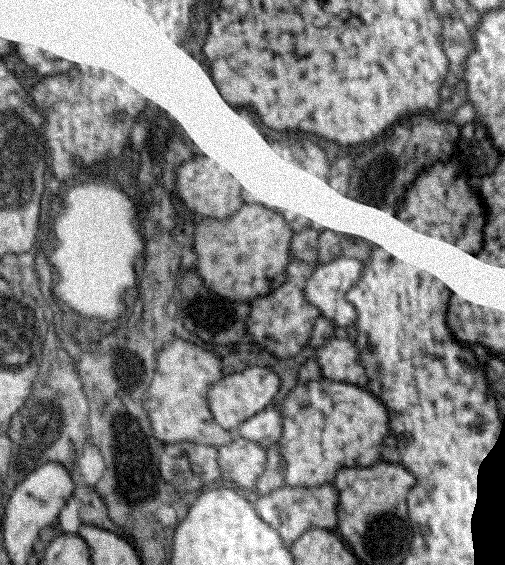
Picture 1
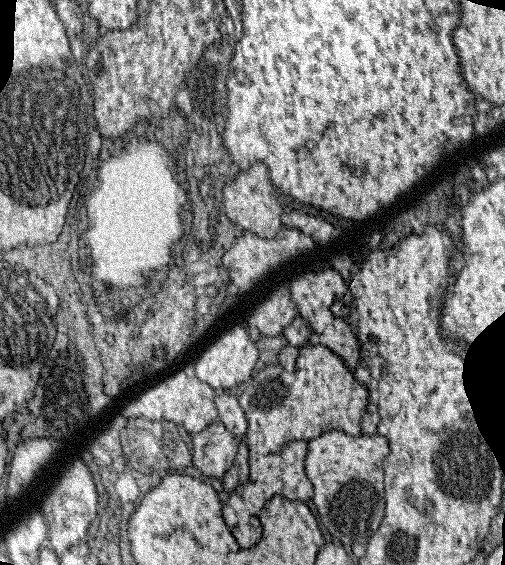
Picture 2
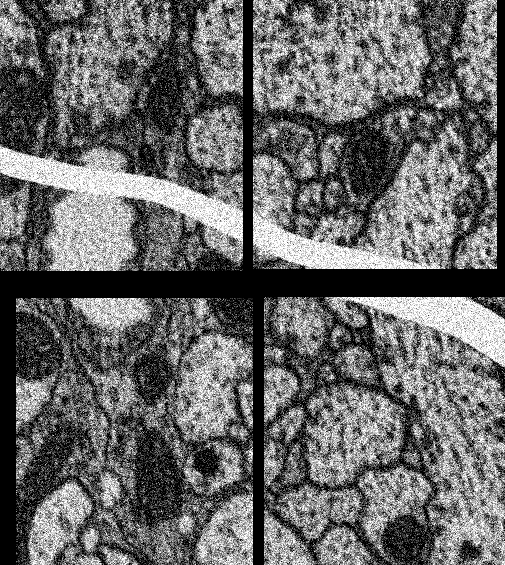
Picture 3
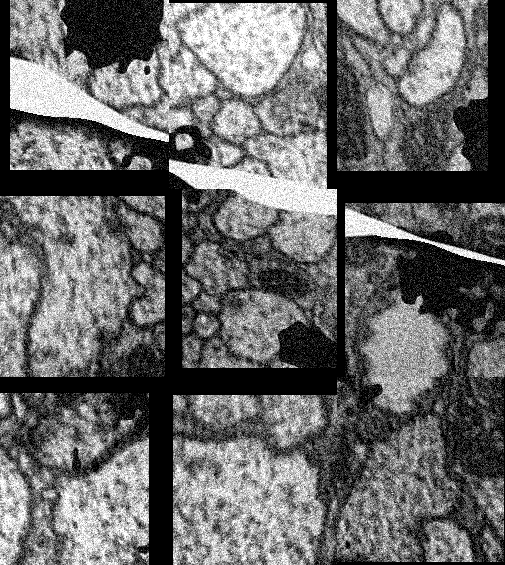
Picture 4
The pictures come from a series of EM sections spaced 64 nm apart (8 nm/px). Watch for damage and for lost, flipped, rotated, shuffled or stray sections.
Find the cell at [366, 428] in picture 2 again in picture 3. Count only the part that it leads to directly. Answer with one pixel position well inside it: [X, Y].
[411, 457]

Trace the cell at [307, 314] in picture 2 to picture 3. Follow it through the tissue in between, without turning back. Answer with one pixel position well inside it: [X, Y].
[335, 231]

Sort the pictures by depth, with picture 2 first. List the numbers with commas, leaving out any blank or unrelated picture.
2, 4, 1, 3

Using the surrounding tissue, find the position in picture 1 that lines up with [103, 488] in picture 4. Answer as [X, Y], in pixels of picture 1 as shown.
[392, 99]

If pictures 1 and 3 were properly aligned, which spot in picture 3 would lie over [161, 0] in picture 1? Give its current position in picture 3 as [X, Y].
[142, 1]

